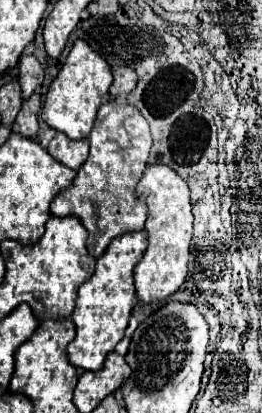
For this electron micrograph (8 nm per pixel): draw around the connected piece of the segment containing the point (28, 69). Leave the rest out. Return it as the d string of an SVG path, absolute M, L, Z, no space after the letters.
M22 55L18 65L18 81L22 85L22 99L28 99L42 85L44 71L34 55Z

